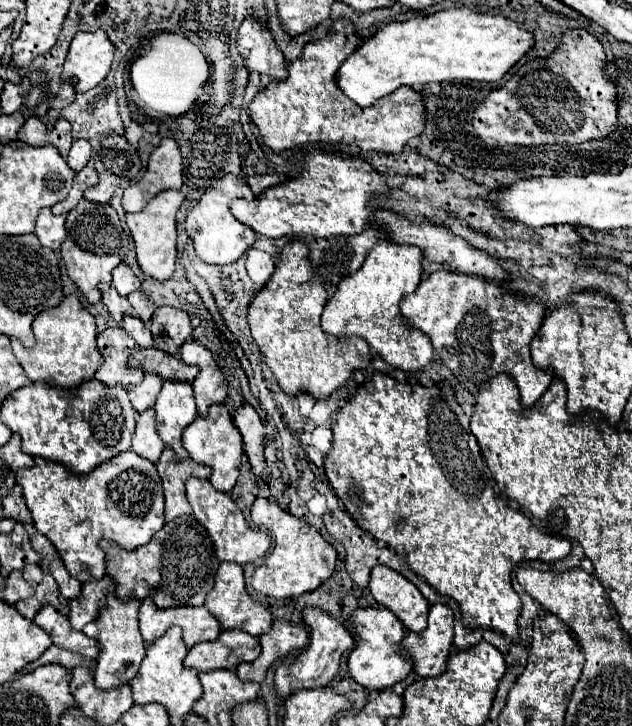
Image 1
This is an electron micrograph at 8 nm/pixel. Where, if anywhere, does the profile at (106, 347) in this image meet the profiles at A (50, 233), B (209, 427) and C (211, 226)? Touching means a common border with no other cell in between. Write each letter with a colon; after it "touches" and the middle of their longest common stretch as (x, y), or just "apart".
A: apart
B: apart
C: apart

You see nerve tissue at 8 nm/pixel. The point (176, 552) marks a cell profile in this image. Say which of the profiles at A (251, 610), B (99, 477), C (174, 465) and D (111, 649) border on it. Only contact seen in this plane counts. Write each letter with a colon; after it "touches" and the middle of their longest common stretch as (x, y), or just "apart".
A: touches (213, 584)
B: touches (123, 547)
C: touches (177, 516)
D: touches (126, 599)

